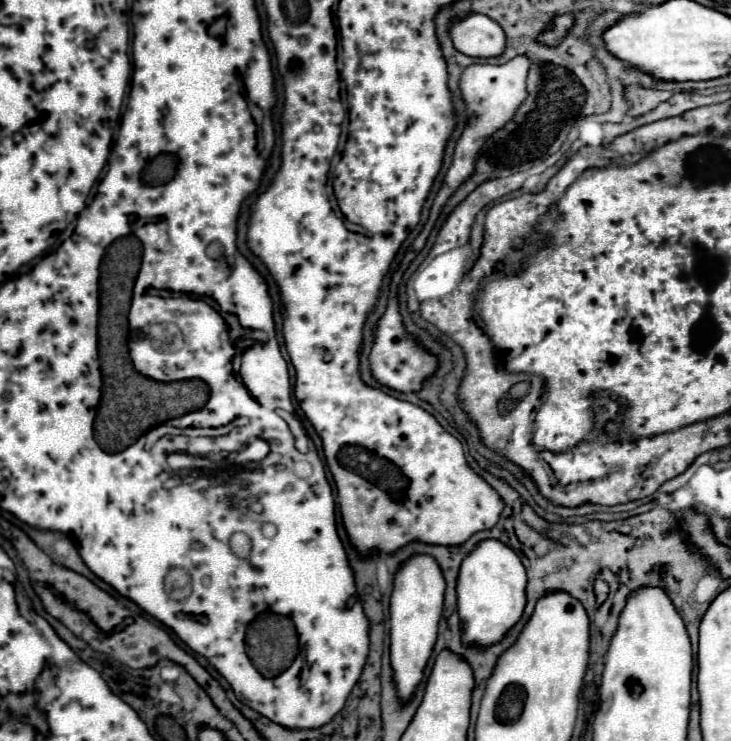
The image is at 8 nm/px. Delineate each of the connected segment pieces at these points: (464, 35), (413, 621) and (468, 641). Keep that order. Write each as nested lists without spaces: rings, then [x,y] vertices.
[[[483,13],[451,19],[449,35],[455,49],[469,57],[497,57],[505,49],[503,29]]]
[[[429,555],[411,557],[395,575],[389,613],[391,623],[389,659],[391,669],[395,671],[395,687],[399,687],[399,699],[403,699],[403,703],[407,703],[411,695],[415,695],[415,689],[423,679],[423,671],[433,653],[433,645],[437,641],[437,627],[443,613],[443,593],[445,593],[443,573],[437,561]]]
[[[497,539],[481,541],[475,551],[461,563],[457,581],[457,611],[463,625],[463,647],[487,649],[499,643],[525,611],[525,585],[525,567],[515,551]]]

